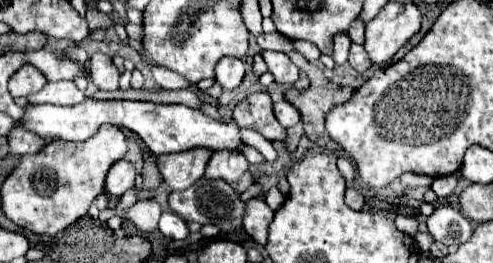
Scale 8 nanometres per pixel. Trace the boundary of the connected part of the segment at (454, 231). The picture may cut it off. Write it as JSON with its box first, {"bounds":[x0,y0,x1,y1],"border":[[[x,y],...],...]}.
{"bounds":[427,204,473,246],"border":[[[449,204],[435,208],[435,212],[427,218],[427,230],[437,242],[445,246],[461,246],[473,234],[469,220]]]}

